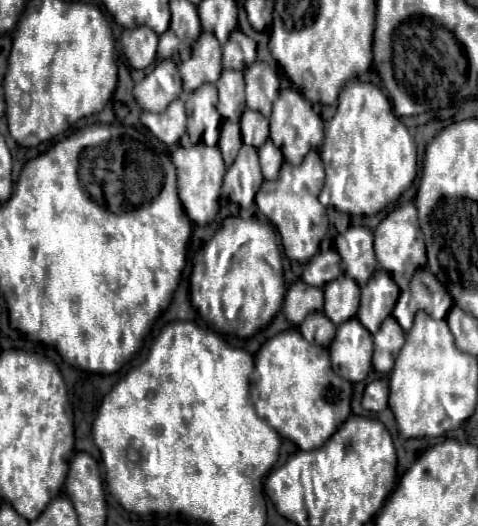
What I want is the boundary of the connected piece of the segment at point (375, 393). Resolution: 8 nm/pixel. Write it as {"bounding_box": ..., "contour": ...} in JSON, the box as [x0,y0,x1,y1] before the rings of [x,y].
{"bounding_box":[363,379,389,413],"contour":[[[377,379],[365,387],[363,409],[375,411],[375,413],[383,411],[387,407],[387,399],[389,399],[389,385],[387,385],[387,381]]]}

